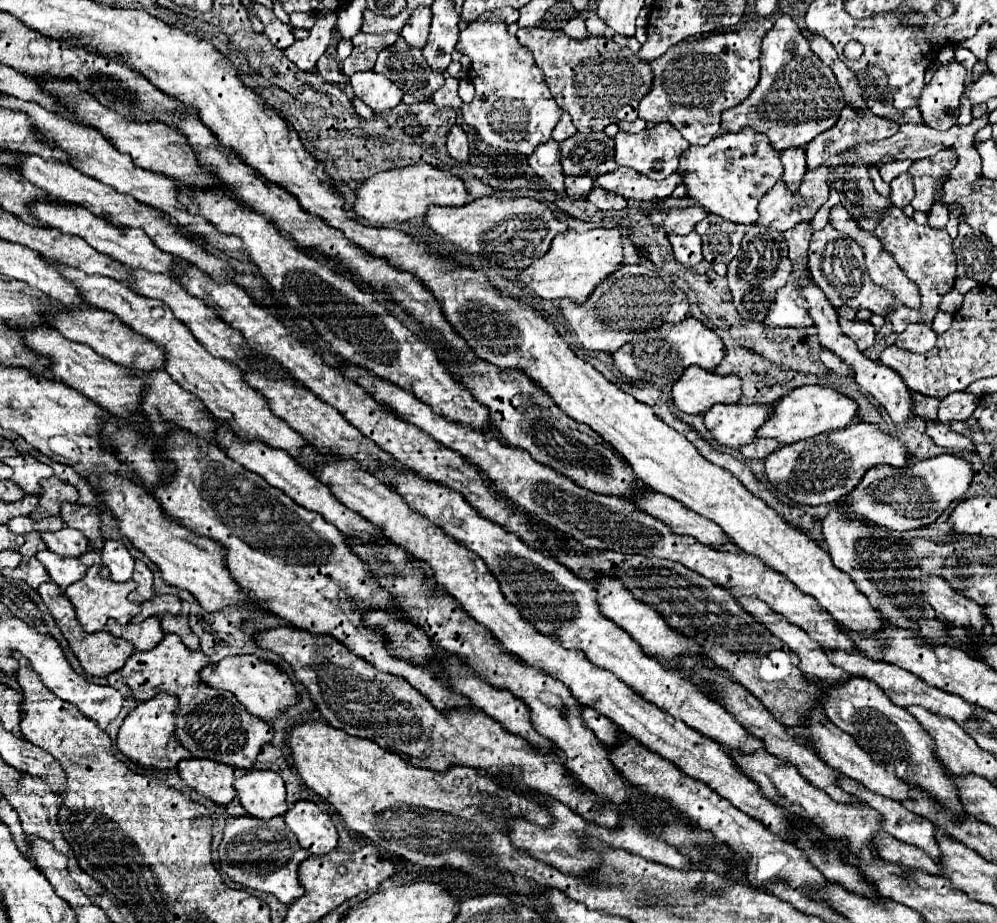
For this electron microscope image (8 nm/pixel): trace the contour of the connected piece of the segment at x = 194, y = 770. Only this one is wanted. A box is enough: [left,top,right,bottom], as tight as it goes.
[177,759,235,805]

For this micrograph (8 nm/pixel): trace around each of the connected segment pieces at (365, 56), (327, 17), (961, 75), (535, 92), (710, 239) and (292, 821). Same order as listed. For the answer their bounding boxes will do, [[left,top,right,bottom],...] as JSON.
[[341,31,399,77],[283,13,337,71],[917,61,965,131],[457,17,563,155],[695,213,745,265],[283,801,337,853]]

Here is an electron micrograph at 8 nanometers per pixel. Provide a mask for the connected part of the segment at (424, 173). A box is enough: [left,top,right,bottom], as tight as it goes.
[353,163,469,227]

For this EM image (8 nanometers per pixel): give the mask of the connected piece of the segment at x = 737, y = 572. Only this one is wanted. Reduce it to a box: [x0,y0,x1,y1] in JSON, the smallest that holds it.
[339,365,857,653]

